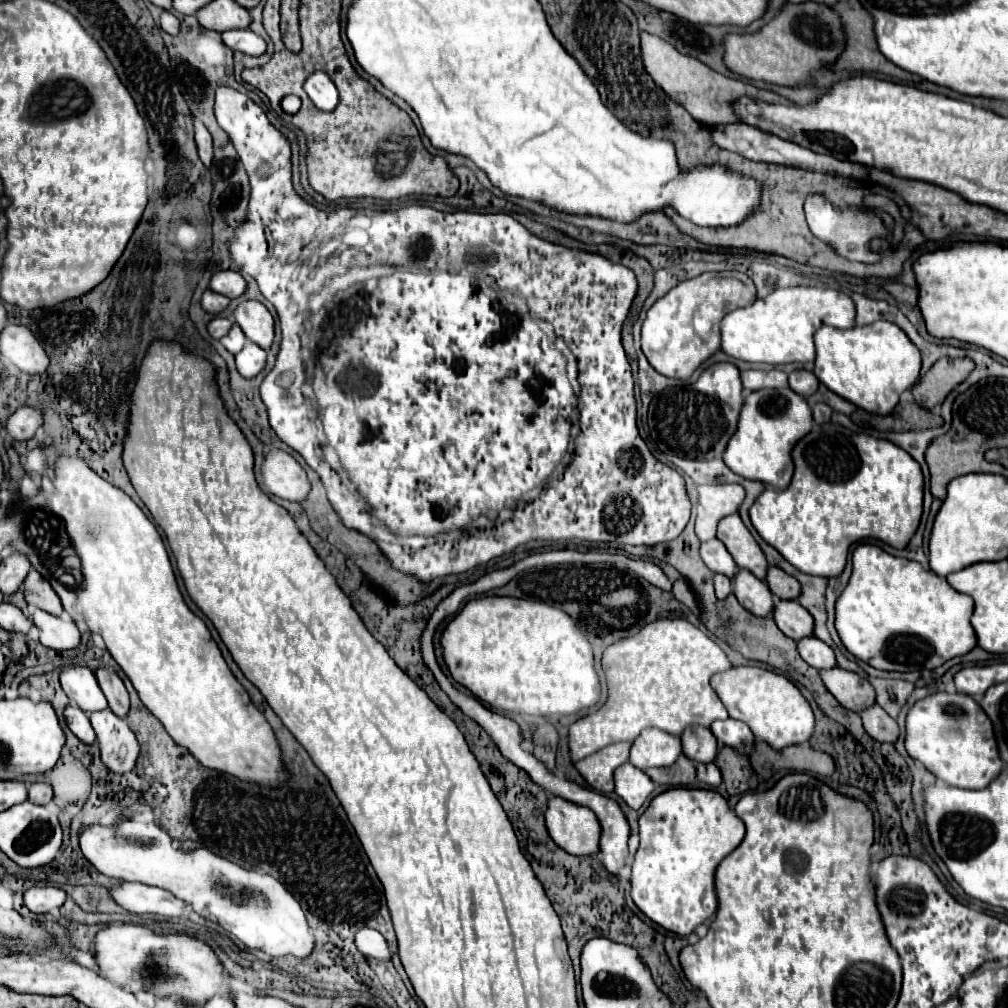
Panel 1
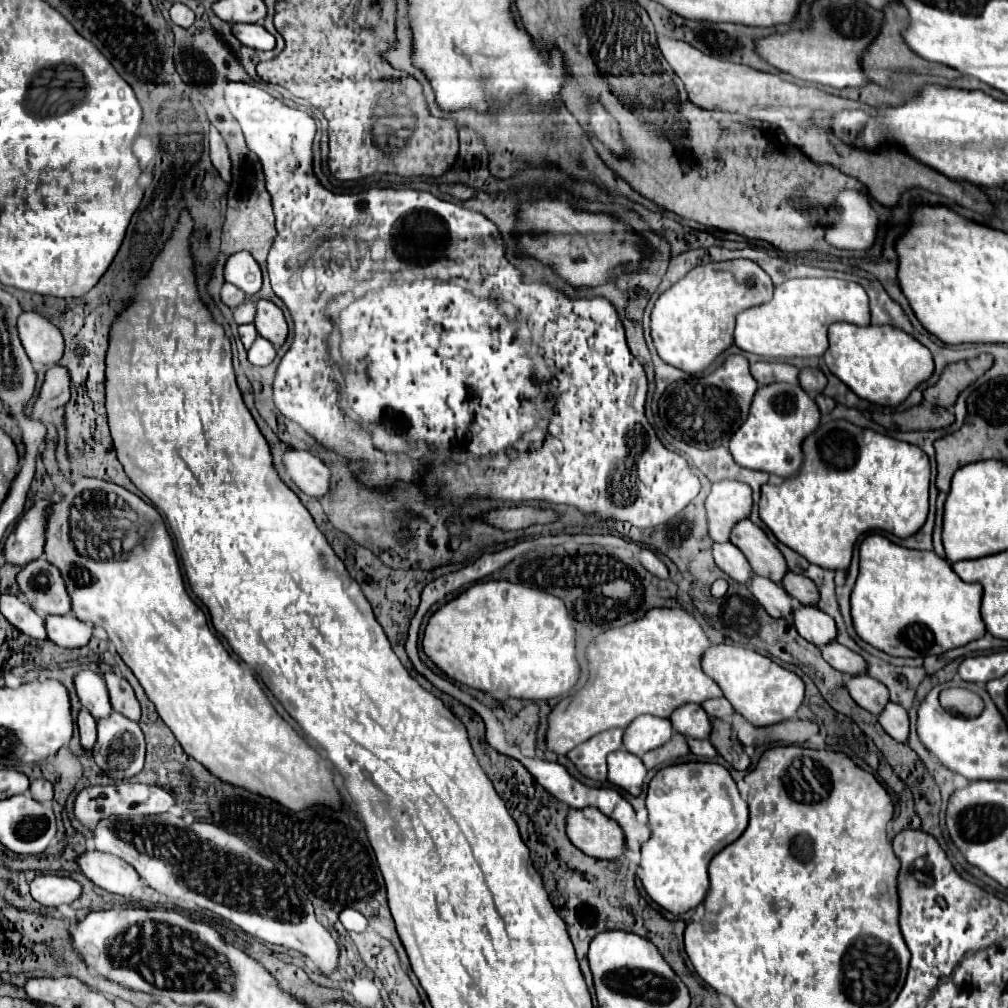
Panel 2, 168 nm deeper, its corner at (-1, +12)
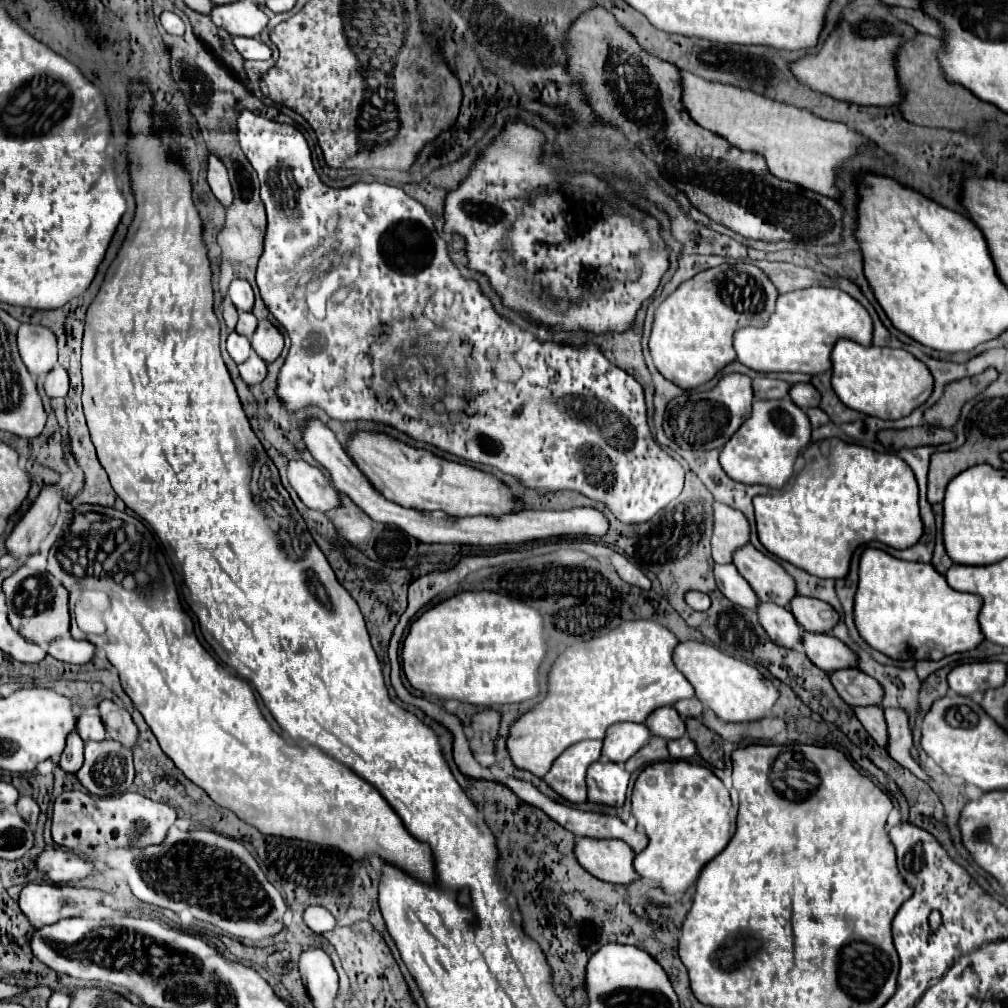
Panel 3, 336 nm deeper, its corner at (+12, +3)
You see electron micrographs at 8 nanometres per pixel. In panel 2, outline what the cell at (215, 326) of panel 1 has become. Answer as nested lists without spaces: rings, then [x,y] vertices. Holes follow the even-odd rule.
[[[247,300],[247,302],[243,302],[241,306],[237,306],[237,308],[233,310],[233,320],[235,320],[237,324],[249,324],[249,322],[253,322],[253,302]]]

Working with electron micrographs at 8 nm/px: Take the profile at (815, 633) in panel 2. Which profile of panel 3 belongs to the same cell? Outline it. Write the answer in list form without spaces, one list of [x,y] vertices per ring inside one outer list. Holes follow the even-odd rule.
[[[804,633],[804,651],[810,657],[810,661],[824,669],[826,673],[838,671],[838,669],[850,669],[850,667],[858,667],[858,657],[856,653],[846,647],[840,639],[832,637],[832,635],[810,635]]]

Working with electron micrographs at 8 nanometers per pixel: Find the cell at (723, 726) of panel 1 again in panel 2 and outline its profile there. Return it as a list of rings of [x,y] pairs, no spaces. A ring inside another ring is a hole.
[[[717,698],[717,700],[705,700],[703,710],[707,712],[709,718],[731,718],[735,714],[733,706],[725,700],[725,698]]]

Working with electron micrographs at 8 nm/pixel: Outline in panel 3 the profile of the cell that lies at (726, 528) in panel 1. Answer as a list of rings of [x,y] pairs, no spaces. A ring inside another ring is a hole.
[[[754,545],[738,549],[734,555],[734,565],[764,603],[788,607],[798,595],[796,583],[788,577],[786,569],[768,555],[760,553]]]

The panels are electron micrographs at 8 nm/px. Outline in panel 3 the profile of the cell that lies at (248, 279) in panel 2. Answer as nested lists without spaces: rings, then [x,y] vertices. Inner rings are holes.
[[[244,279],[232,281],[232,285],[228,289],[228,295],[230,295],[230,299],[232,299],[232,303],[236,305],[238,311],[252,311],[254,293],[252,293],[252,287],[250,287],[248,281],[244,281]]]

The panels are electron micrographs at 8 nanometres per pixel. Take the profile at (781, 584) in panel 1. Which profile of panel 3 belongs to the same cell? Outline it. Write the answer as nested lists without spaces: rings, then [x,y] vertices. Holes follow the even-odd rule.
[[[802,595],[792,599],[790,611],[796,617],[796,621],[804,627],[804,631],[808,633],[828,633],[840,621],[840,615],[828,603],[808,599]]]

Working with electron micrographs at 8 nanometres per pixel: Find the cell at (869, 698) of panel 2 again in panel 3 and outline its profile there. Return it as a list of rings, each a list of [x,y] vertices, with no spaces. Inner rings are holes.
[[[860,707],[854,709],[856,717],[860,719],[860,723],[864,725],[864,729],[870,733],[870,737],[880,745],[880,747],[888,747],[888,727],[886,727],[886,719],[880,707]]]

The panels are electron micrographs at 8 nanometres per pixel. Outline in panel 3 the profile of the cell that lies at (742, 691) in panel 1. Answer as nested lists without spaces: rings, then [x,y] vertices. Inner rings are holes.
[[[680,641],[672,653],[672,661],[676,665],[676,669],[690,681],[690,685],[694,687],[694,693],[696,693],[696,699],[702,701],[702,705],[710,707],[722,721],[756,721],[756,719],[762,719],[762,717],[768,717],[770,711],[772,711],[772,705],[776,703],[778,699],[778,691],[776,687],[772,685],[772,681],[764,679],[760,675],[760,671],[748,663],[742,663],[734,657],[728,657],[724,655],[722,651],[718,651],[716,647],[710,647],[706,643],[700,643],[700,641]]]

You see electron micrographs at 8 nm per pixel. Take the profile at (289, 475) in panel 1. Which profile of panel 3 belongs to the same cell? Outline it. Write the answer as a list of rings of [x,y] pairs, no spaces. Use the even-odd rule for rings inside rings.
[[[290,461],[288,465],[288,481],[296,489],[302,503],[314,511],[326,513],[340,507],[340,493],[334,489],[332,481],[324,477],[324,473],[306,463],[306,461]]]

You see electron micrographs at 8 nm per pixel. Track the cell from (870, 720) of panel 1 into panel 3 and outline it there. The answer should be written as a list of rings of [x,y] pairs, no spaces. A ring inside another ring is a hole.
[[[886,707],[884,709],[886,723],[888,723],[888,733],[890,733],[890,745],[888,753],[898,761],[902,767],[910,769],[918,779],[930,781],[926,771],[918,763],[918,751],[912,741],[912,731],[908,725],[908,713],[900,707]]]

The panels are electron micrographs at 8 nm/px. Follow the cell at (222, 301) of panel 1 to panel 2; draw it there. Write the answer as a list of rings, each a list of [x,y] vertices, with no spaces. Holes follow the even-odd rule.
[[[225,282],[221,288],[221,300],[223,304],[227,304],[229,308],[237,308],[237,304],[241,304],[245,300],[245,292],[241,292],[237,286]]]

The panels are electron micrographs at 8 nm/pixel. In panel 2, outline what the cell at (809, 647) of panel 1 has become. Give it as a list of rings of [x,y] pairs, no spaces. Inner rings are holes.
[[[827,642],[819,646],[819,652],[827,664],[831,664],[835,670],[843,674],[853,676],[853,674],[865,672],[865,660],[853,650],[849,650],[847,646],[841,646],[839,642]]]

